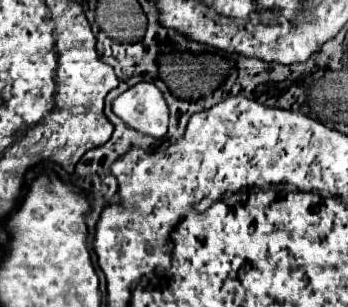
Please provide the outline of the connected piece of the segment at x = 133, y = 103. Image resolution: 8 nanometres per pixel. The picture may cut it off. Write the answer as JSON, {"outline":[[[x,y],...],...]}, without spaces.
{"outline":[[[138,83],[134,87],[130,87],[128,91],[124,91],[122,95],[118,95],[112,103],[112,109],[114,113],[126,121],[128,127],[140,131],[140,133],[146,133],[146,135],[152,135],[156,139],[162,139],[168,131],[168,105],[164,101],[164,95],[162,91],[154,85],[154,83]]]}

